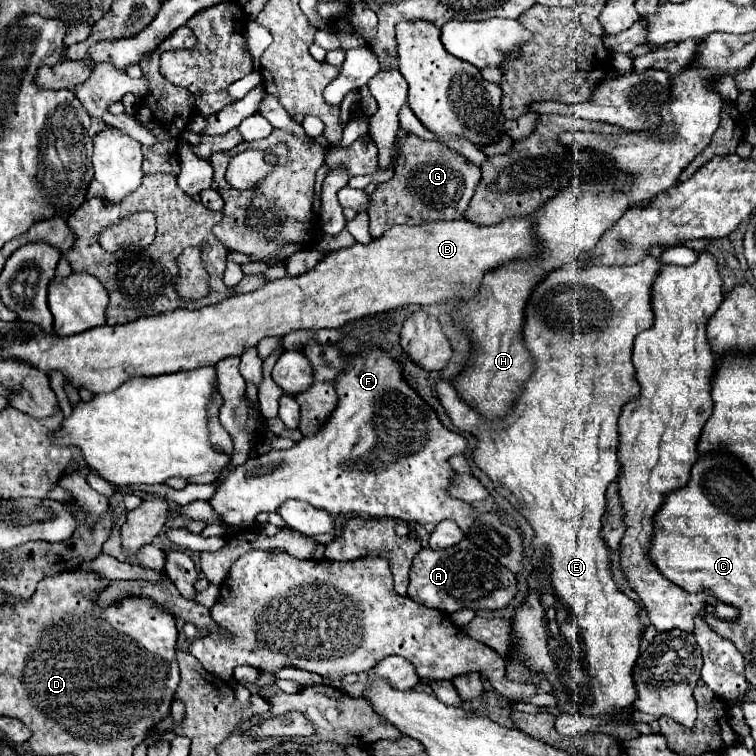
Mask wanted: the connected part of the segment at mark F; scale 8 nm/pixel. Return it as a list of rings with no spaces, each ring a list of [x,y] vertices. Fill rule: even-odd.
[[[378,349],[354,355],[348,369],[336,379],[336,393],[340,399],[338,407],[318,433],[302,439],[292,449],[268,451],[256,459],[248,459],[244,465],[232,469],[224,481],[218,481],[216,493],[208,503],[220,519],[228,525],[252,527],[258,513],[276,511],[286,499],[300,499],[332,515],[392,517],[422,525],[436,525],[444,519],[452,519],[460,529],[468,531],[474,515],[468,503],[448,495],[448,485],[456,473],[446,463],[448,457],[466,451],[466,439],[448,431],[438,421],[434,409],[430,409],[420,395],[406,385],[400,365]]]

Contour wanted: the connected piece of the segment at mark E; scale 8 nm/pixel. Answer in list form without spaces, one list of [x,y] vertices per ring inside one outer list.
[[[646,255],[640,263],[636,265],[622,265],[622,267],[604,267],[604,265],[596,265],[596,267],[580,267],[576,263],[572,265],[566,265],[562,269],[556,269],[552,271],[550,275],[546,275],[546,281],[542,281],[528,305],[526,305],[526,323],[524,323],[524,343],[528,347],[528,351],[532,353],[534,357],[534,373],[532,377],[528,379],[526,383],[526,389],[524,393],[520,395],[518,403],[512,407],[512,415],[508,415],[506,419],[498,419],[496,421],[490,421],[486,423],[472,407],[468,407],[460,397],[456,399],[456,391],[452,387],[452,379],[442,379],[436,383],[436,391],[438,391],[438,399],[442,403],[442,407],[446,409],[448,417],[452,419],[452,423],[464,431],[464,433],[470,433],[478,439],[472,455],[474,455],[474,463],[490,477],[494,489],[506,499],[510,501],[522,515],[524,519],[530,523],[530,527],[534,529],[534,539],[532,539],[532,579],[528,581],[528,595],[526,595],[526,601],[516,609],[514,617],[510,619],[512,623],[512,635],[514,635],[514,643],[512,643],[512,651],[508,653],[506,657],[506,675],[508,679],[512,681],[518,681],[518,683],[538,683],[540,679],[546,679],[550,685],[552,685],[552,695],[556,697],[556,707],[564,713],[580,713],[580,715],[618,715],[622,713],[622,723],[632,723],[630,719],[632,717],[626,717],[626,713],[632,713],[632,705],[636,701],[636,687],[634,687],[634,679],[632,679],[632,669],[636,665],[636,659],[640,657],[640,645],[642,645],[642,635],[646,631],[646,623],[638,621],[638,613],[640,613],[640,605],[636,601],[632,601],[630,597],[622,595],[614,581],[612,581],[612,575],[610,575],[610,569],[608,569],[608,549],[604,545],[604,541],[600,539],[600,529],[602,529],[602,513],[606,511],[606,489],[608,485],[618,477],[618,417],[620,417],[620,411],[622,407],[632,401],[634,397],[638,397],[640,393],[640,387],[638,387],[638,381],[636,381],[636,369],[632,365],[632,341],[638,333],[642,333],[644,329],[650,329],[652,323],[654,323],[654,313],[652,313],[652,307],[650,307],[650,287],[658,275],[658,269],[660,269],[660,263],[656,261],[656,257],[652,255]]]

